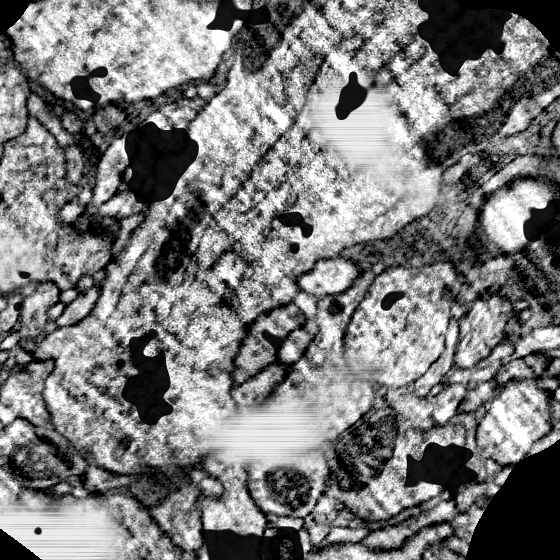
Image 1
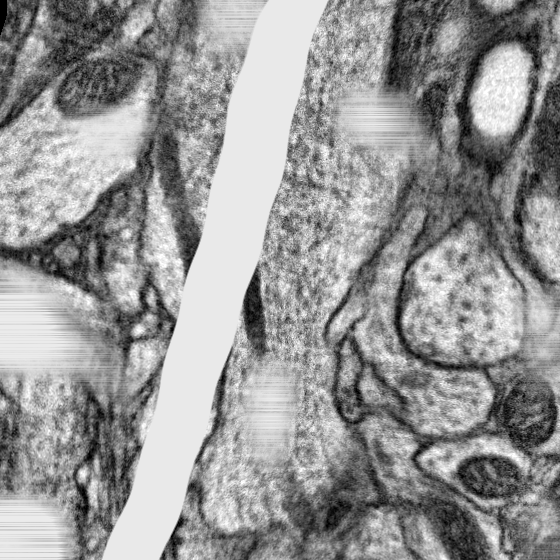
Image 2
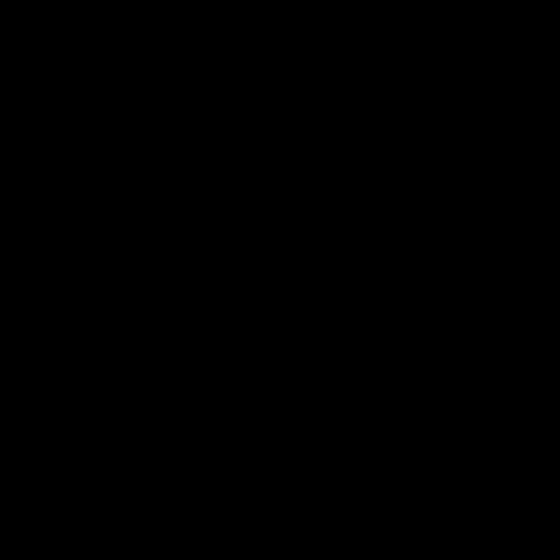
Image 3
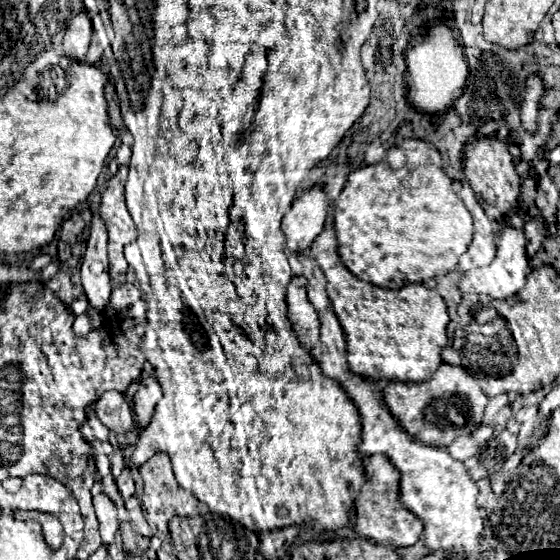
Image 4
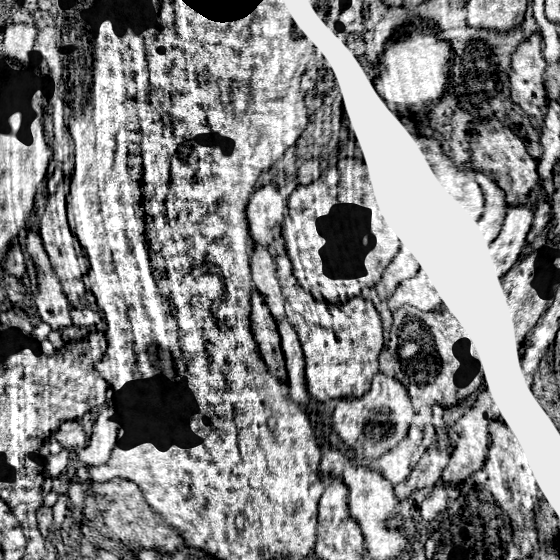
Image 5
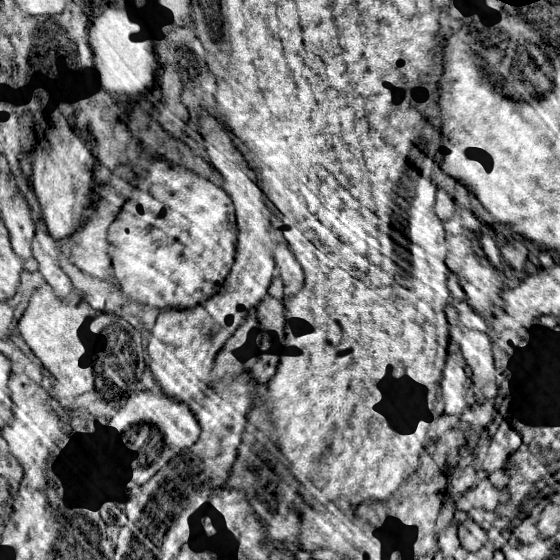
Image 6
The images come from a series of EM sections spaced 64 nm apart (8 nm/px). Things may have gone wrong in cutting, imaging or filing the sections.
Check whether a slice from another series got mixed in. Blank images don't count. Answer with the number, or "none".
none

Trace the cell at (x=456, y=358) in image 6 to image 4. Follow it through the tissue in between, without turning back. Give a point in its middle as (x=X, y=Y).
(x=146, y=400)

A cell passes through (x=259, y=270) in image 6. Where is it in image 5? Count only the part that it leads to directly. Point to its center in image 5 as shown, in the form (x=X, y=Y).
(x=341, y=345)

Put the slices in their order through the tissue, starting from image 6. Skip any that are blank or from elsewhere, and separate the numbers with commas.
6, 2, 1, 4, 5

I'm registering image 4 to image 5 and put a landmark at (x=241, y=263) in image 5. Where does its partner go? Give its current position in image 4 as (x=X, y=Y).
(x=279, y=258)

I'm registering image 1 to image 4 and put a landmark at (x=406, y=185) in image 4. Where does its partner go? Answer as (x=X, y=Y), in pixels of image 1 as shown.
(x=421, y=303)

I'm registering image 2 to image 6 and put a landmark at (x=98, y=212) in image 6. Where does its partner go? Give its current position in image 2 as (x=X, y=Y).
(x=522, y=262)

